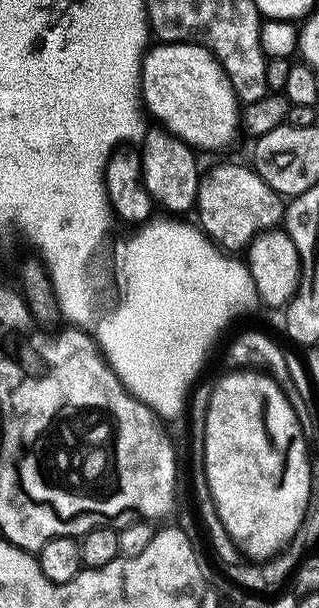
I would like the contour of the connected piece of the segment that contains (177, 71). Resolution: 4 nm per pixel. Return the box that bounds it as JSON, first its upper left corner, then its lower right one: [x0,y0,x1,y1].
[141,42,241,150]

